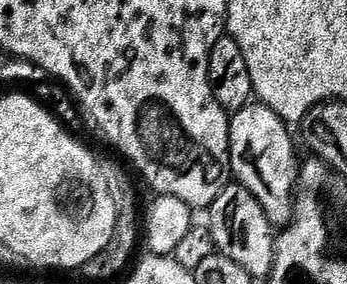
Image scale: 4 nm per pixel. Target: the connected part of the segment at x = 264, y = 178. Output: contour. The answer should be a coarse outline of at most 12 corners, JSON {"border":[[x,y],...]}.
{"border":[[250,103],[228,122],[230,173],[273,226],[292,219],[289,126]]}

